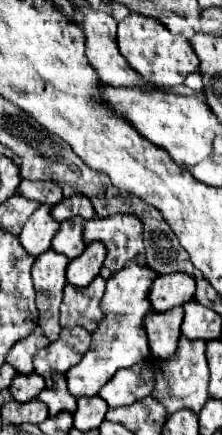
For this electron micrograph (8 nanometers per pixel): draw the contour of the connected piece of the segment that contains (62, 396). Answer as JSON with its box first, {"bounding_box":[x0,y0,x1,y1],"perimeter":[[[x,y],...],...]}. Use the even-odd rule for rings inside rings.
{"bounding_box":[36,372,76,416],"perimeter":[[[57,372],[54,373],[53,381],[54,386],[52,388],[44,388],[36,398],[42,400],[50,408],[50,416],[56,416],[62,410],[74,412],[76,410],[76,398],[68,392],[64,375]]]}

